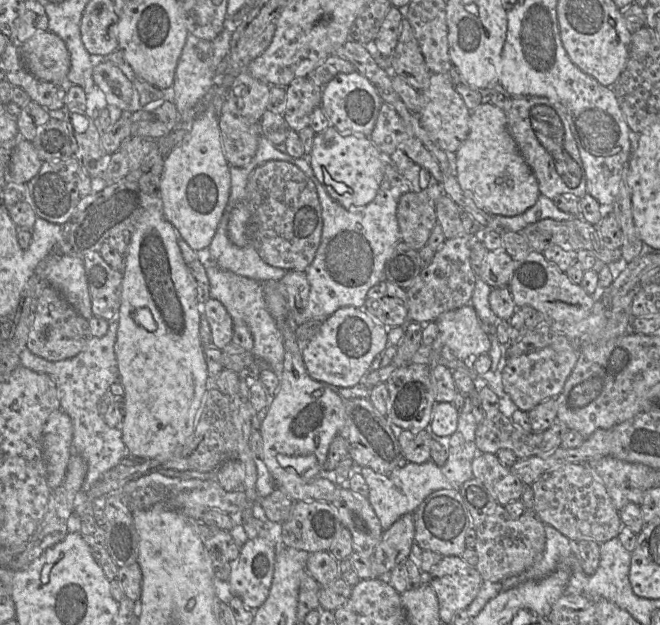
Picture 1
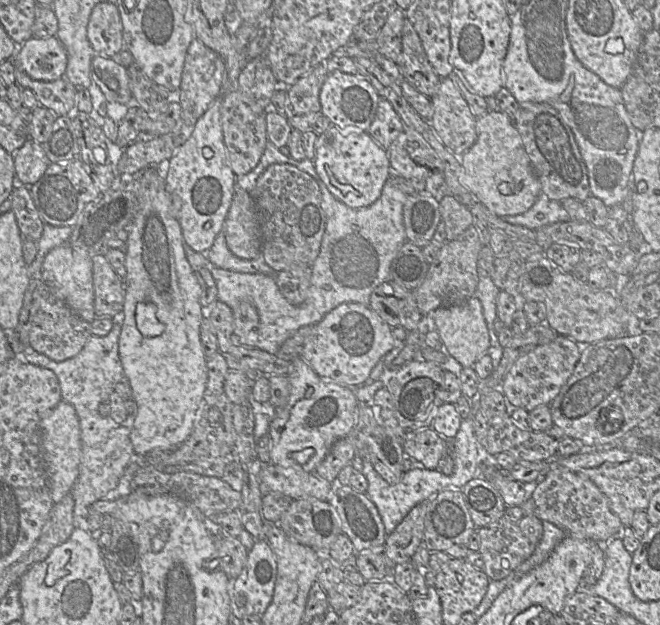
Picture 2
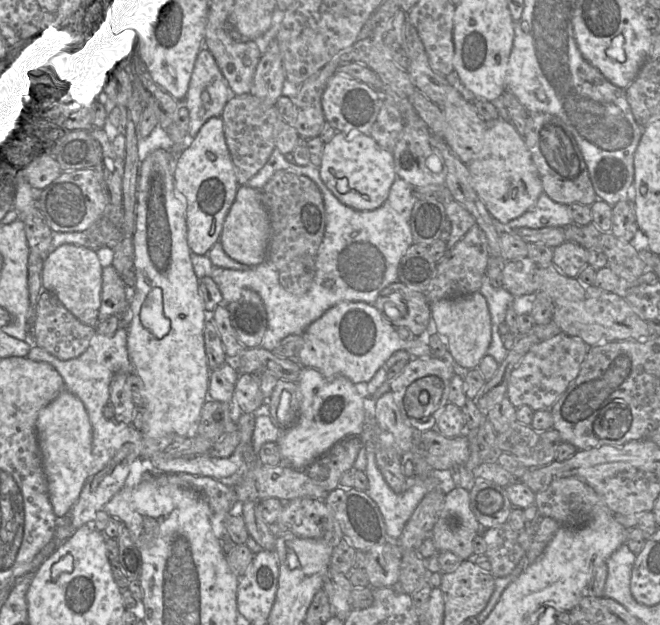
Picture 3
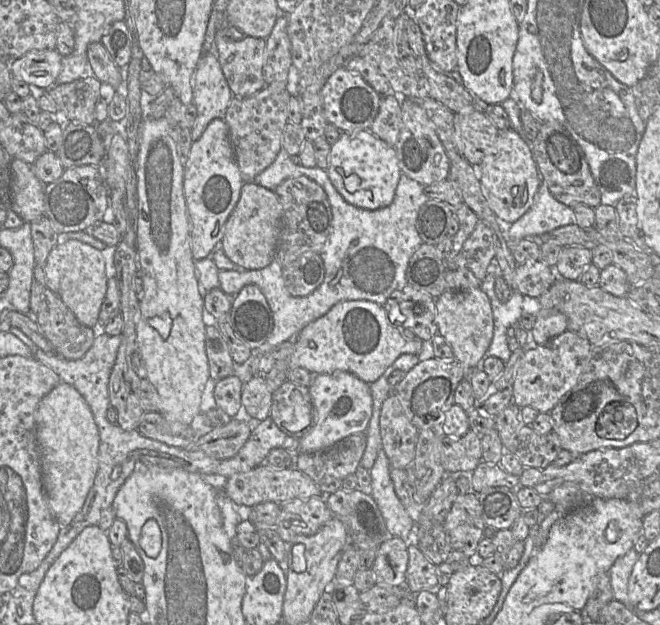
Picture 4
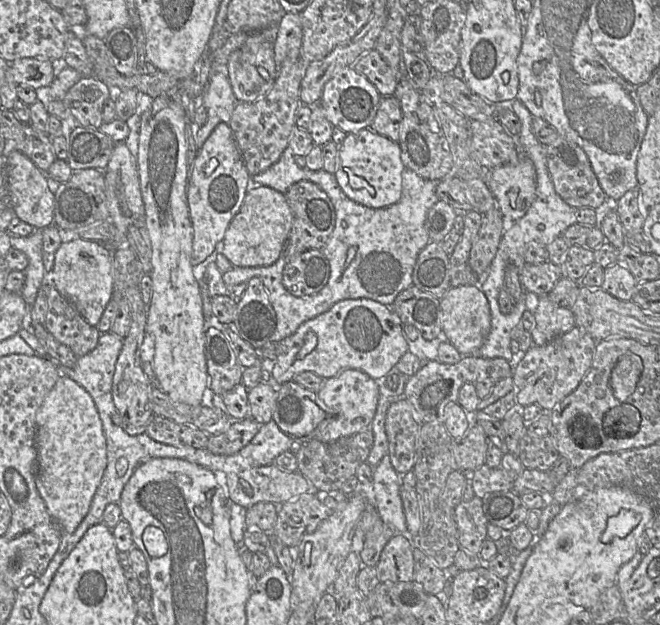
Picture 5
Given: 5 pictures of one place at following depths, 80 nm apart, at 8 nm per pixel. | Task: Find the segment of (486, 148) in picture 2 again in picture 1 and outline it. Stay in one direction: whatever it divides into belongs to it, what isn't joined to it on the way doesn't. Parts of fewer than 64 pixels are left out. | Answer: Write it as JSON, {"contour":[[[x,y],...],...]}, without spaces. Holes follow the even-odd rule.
{"contour":[[[481,103],[470,113],[470,130],[454,154],[455,176],[465,195],[490,215],[516,216],[532,207],[540,195],[538,182],[522,157],[508,127],[505,111]]]}

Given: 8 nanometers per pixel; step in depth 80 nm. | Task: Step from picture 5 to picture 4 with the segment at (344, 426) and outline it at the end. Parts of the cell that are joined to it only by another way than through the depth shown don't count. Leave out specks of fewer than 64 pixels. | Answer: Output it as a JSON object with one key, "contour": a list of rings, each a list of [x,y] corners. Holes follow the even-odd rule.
{"contour":[[[335,372],[329,375],[313,375],[308,389],[313,405],[313,417],[310,427],[296,440],[300,453],[315,453],[352,434],[365,433],[373,408],[370,384],[349,372]]]}

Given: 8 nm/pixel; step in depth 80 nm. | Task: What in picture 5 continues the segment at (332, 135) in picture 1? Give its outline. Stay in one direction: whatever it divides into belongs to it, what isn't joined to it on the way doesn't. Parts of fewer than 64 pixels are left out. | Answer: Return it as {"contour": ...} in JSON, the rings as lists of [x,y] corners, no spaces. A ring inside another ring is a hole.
{"contour":[[[364,128],[346,135],[343,143],[338,147],[338,156],[339,168],[334,176],[349,199],[374,209],[385,208],[399,201],[405,166],[401,160],[398,142]]]}

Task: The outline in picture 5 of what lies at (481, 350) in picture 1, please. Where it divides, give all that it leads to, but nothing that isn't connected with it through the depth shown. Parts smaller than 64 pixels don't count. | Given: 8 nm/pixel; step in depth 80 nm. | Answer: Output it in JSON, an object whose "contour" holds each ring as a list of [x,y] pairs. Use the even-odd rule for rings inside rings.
{"contour":[[[479,286],[450,287],[439,299],[442,310],[442,334],[462,355],[477,355],[491,330],[490,305]]]}

